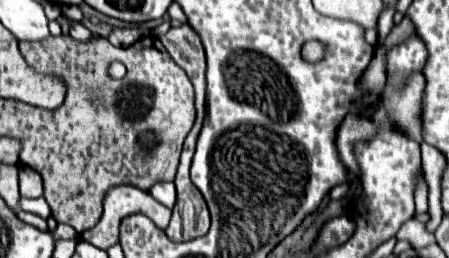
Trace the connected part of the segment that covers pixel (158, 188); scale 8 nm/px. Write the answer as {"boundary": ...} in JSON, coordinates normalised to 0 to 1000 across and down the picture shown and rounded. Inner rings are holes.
{"boundary":[[[352,705],[334,729],[334,752],[365,798],[383,806],[388,783],[392,783],[392,729],[383,705]]]}

